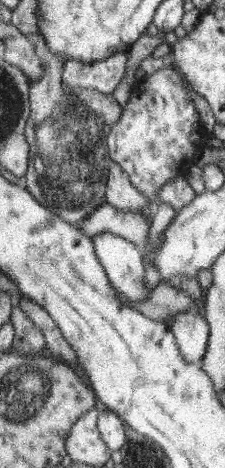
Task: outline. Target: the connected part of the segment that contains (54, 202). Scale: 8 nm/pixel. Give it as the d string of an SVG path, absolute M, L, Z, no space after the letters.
M39 32L33 41L37 47L38 56L45 62L46 75L42 81L32 83L34 87L30 89L32 115L26 125L26 137L30 137L30 145L32 145L30 147L31 173L27 174L26 187L43 206L46 206L46 209L76 225L84 220L86 215L94 213L97 208L106 203L105 189L108 187L109 166L112 162L107 146L109 127L89 106L80 104L79 99L70 95L66 85L62 85L65 81L66 57L50 53L49 46Z

